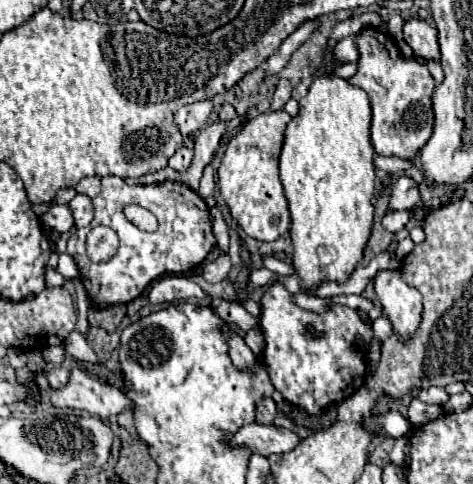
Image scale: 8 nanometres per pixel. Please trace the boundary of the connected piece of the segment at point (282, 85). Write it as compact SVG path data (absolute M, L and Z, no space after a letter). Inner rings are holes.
M280 78L274 94L272 94L272 110L282 110L284 104L290 100L290 94L292 94L292 86L286 78Z

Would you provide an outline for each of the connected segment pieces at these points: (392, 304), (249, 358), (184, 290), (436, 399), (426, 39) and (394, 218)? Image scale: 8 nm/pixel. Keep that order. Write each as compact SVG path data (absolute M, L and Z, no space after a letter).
M382 270L374 278L376 296L382 302L384 314L390 318L394 332L400 338L408 338L416 332L422 314L422 296L416 288L410 288L400 270Z
M226 328L226 334L228 334L228 346L230 346L230 358L232 358L232 362L240 370L250 370L258 362L256 354L244 344L244 340L240 336L232 334L228 328Z
M164 276L160 278L148 292L150 304L164 304L174 300L186 300L186 298L202 298L204 292L198 284L194 284L186 276Z
M432 386L432 388L428 388L428 390L420 390L418 398L420 398L422 402L426 402L426 404L438 404L438 406L444 406L444 404L448 402L450 396L448 396L448 392L446 392L444 388Z
M420 18L404 22L404 40L418 54L428 60L440 60L438 30Z
M400 210L400 212L390 212L390 214L386 214L384 216L384 220L382 220L382 226L386 228L386 230L390 230L390 232L400 232L404 226L406 226L406 222L408 222L408 216L410 216L410 212L408 210Z

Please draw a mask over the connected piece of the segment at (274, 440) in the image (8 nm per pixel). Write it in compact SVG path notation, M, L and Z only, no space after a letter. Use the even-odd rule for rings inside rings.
M254 422L254 424L242 426L236 434L232 434L228 444L234 448L244 446L250 452L260 454L260 456L270 456L270 454L294 450L294 446L300 444L300 438L286 428L264 426L264 424Z

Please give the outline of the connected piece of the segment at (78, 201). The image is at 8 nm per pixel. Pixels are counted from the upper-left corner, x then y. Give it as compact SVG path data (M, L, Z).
M76 194L76 198L70 200L68 206L72 208L76 228L88 226L92 222L92 216L94 216L94 212L92 212L92 198L88 198L86 194Z

